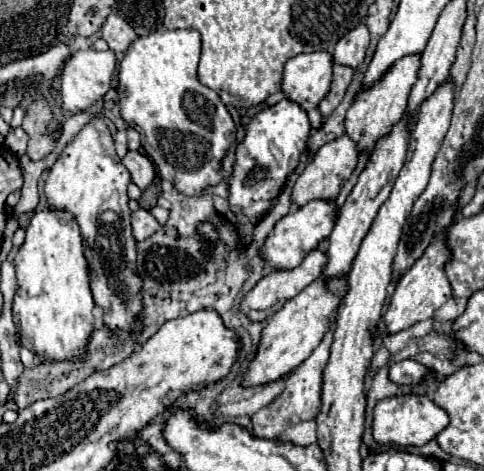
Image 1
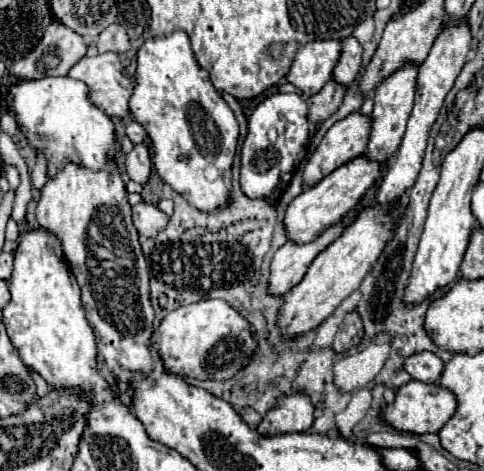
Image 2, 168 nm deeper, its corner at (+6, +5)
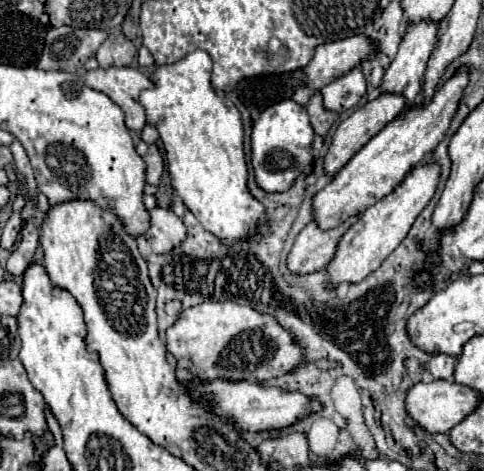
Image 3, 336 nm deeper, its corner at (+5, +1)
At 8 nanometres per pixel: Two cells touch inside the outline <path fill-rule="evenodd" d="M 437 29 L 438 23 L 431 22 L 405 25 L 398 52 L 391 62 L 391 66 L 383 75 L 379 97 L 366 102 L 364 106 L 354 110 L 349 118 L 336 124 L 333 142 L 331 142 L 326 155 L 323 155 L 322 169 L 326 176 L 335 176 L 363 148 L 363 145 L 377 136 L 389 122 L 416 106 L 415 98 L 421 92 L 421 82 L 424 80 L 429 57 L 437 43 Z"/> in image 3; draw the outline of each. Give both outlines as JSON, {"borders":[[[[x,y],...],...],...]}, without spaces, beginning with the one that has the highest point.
{"borders":[[[[431,22],[405,25],[398,52],[393,62],[391,62],[391,66],[389,66],[387,72],[383,75],[383,81],[380,85],[381,93],[401,95],[405,98],[405,106],[400,115],[416,106],[415,98],[421,92],[421,82],[424,80],[429,57],[437,43],[437,29],[438,23]]],[[[381,93],[379,97],[366,102],[361,108],[354,110],[346,120],[336,124],[333,134],[333,142],[329,146],[326,155],[323,155],[322,169],[326,176],[332,177],[367,144],[371,138],[377,136],[389,122],[400,116],[405,106],[405,98],[401,95]]]]}

